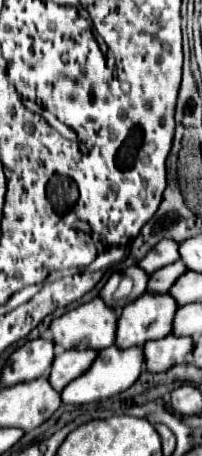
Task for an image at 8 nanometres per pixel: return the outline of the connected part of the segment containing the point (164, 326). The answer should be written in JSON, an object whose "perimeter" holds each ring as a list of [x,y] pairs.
{"perimeter":[[[145,293],[135,303],[127,303],[117,319],[115,345],[121,349],[143,347],[151,339],[163,339],[171,333],[171,319],[177,303],[167,293]]]}

